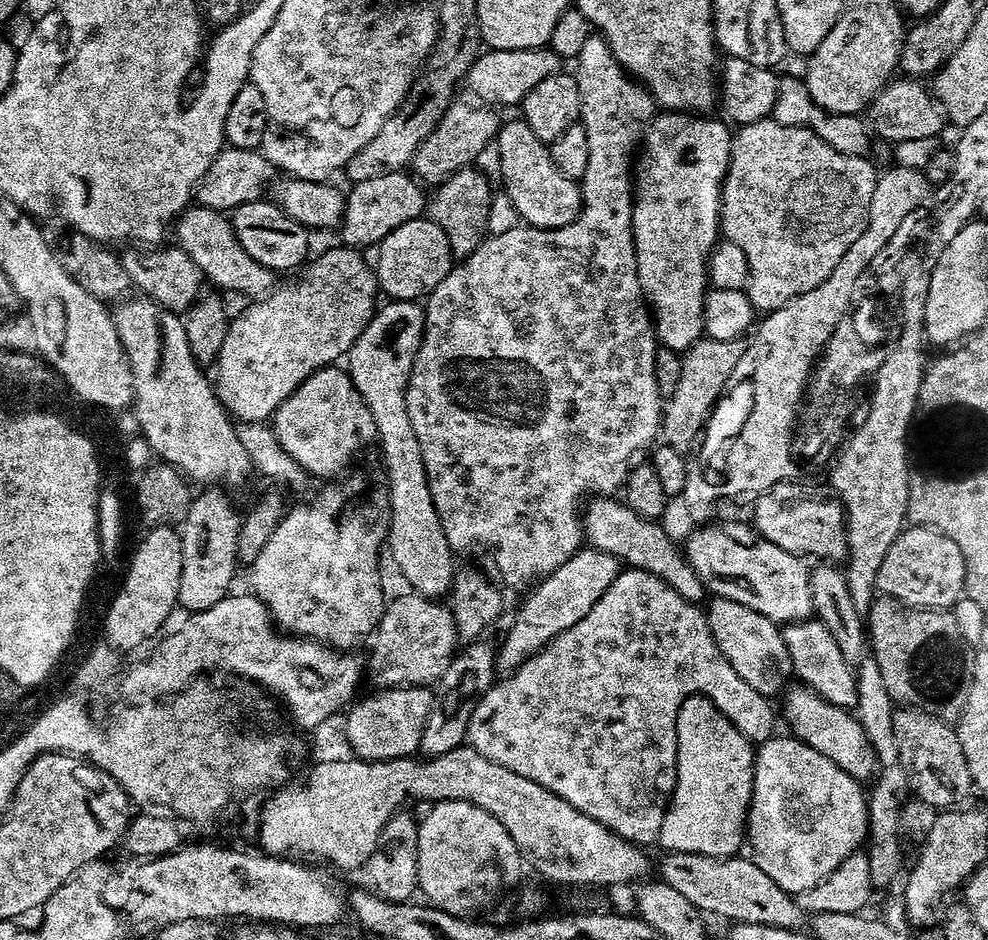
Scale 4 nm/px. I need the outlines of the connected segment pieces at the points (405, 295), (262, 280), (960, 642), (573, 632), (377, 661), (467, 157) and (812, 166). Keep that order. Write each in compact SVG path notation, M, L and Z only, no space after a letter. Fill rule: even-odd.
M432 218L411 220L398 226L398 230L386 234L386 238L380 241L378 251L380 253L376 256L376 264L374 260L374 271L383 295L385 292L385 297L393 300L419 301L427 297L454 266L449 235L443 224Z
M189 206L176 217L174 232L175 228L175 243L186 250L186 254L190 254L194 262L198 262L201 272L209 281L213 280L232 292L245 292L248 298L259 298L273 287L273 269L264 268L254 258L250 258L250 254L246 254L246 250L238 242L231 219L225 213L203 206Z
M882 594L873 599L866 620L871 655L875 656L893 697L921 696L952 706L972 684L970 641L962 634L962 626L953 611L915 608ZM916 680L924 680L924 684L916 684Z
M628 568L621 571L616 581L601 594L600 600L594 602L590 614L574 622L567 630L548 641L539 651L523 660L515 671L505 675L508 676L505 680L497 679L491 688L478 690L478 694L469 696L464 704L463 739L485 752L486 755L501 760L504 764L529 777L539 778L541 781L549 780L554 787L561 788L572 796L581 796L590 807L597 808L602 815L609 816L614 823L629 828L626 829L629 833L647 838L655 837L660 832L660 815L666 806L666 798L670 794L670 786L674 778L676 720L680 717L681 708L688 703L689 699L697 694L707 698L720 713L721 719L728 724L732 722L738 728L736 730L742 734L760 732L769 723L768 704L764 701L765 697L758 689L750 687L736 673L734 666L730 666L730 662L724 657L722 650L718 648L712 637L712 631L708 628L707 615L696 608L699 607L695 603L684 600L672 589L671 584L660 580L652 572L644 572L640 568Z
M421 594L411 595L400 596L393 604L391 601L374 629L372 664L370 660L373 685L398 686L403 682L431 685L440 678L455 655L458 637L451 611L445 605L443 608L436 604L440 602L435 599Z
M453 99L442 122L438 122L430 138L422 142L411 162L415 175L425 185L439 186L444 183L447 176L451 176L458 169L469 167L478 158L478 154L482 154L484 147L495 141L500 131L502 116L496 113L499 111L495 107L484 102L471 104L468 100L460 99Z
M774 118L750 122L749 124L737 127L732 138L732 154L728 163L728 173L724 179L724 189L720 191L720 224L722 232L729 240L733 240L742 250L748 259L748 287L746 289L749 300L757 309L771 310L780 308L786 302L790 302L798 294L806 294L806 290L814 290L830 274L838 262L842 262L842 256L854 242L858 242L862 230L866 230L868 219L870 218L870 202L874 198L874 186L878 168L868 156L851 156L845 152L834 150L816 132L811 132L808 128L801 128L798 124L780 124Z

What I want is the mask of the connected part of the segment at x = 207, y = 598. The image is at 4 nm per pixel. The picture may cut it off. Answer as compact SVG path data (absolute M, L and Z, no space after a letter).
M223 487L205 488L208 488L205 492L197 491L193 495L192 503L182 517L184 528L179 529L182 542L182 578L178 586L178 604L185 613L210 610L214 602L229 595L233 587L232 575L236 572L236 564L238 565L236 551L241 513L236 513L236 508L232 505L231 498L223 492Z

